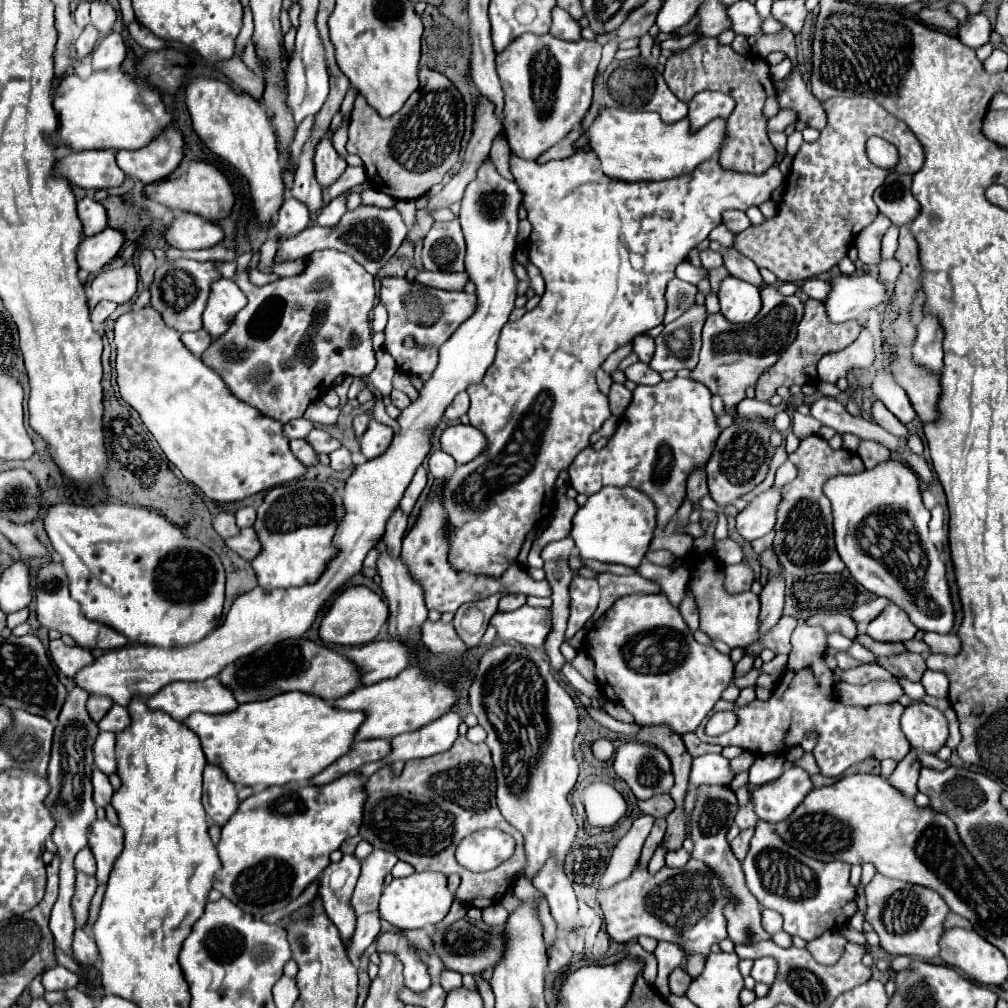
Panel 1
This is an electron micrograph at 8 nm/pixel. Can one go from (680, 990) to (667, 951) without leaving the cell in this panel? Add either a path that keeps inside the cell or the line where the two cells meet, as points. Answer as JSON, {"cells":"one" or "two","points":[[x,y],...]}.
{"cells":"two","points":[[671,994],[669,988],[669,976],[675,968],[677,968],[678,966],[684,966]]}

